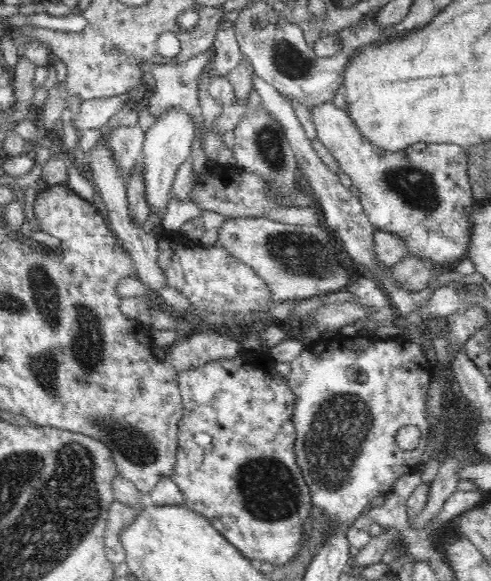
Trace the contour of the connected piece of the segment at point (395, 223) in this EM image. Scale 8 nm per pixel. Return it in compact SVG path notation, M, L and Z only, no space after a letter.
M326 101L326 103L318 103L316 107L308 107L308 109L310 109L310 114L312 114L312 122L314 122L314 126L316 126L318 140L322 141L325 147L328 148L336 161L338 161L339 168L346 173L346 175L350 176L351 183L359 190L359 201L373 226L378 227L380 230L386 230L396 237L399 237L402 241L405 241L409 255L415 255L424 261L431 261L434 264L435 271L437 271L434 278L437 278L443 271L451 269L460 260L468 258L468 245L470 245L470 237L472 237L472 220L470 220L470 216L468 216L468 210L473 207L474 200L471 183L469 182L469 154L467 148L456 144L439 143L427 144L426 148L421 151L414 150L412 146L397 152L388 151L368 142L368 140L362 136L362 132L358 130L356 122L352 121L352 118L348 116L348 113L334 106L333 103Z

